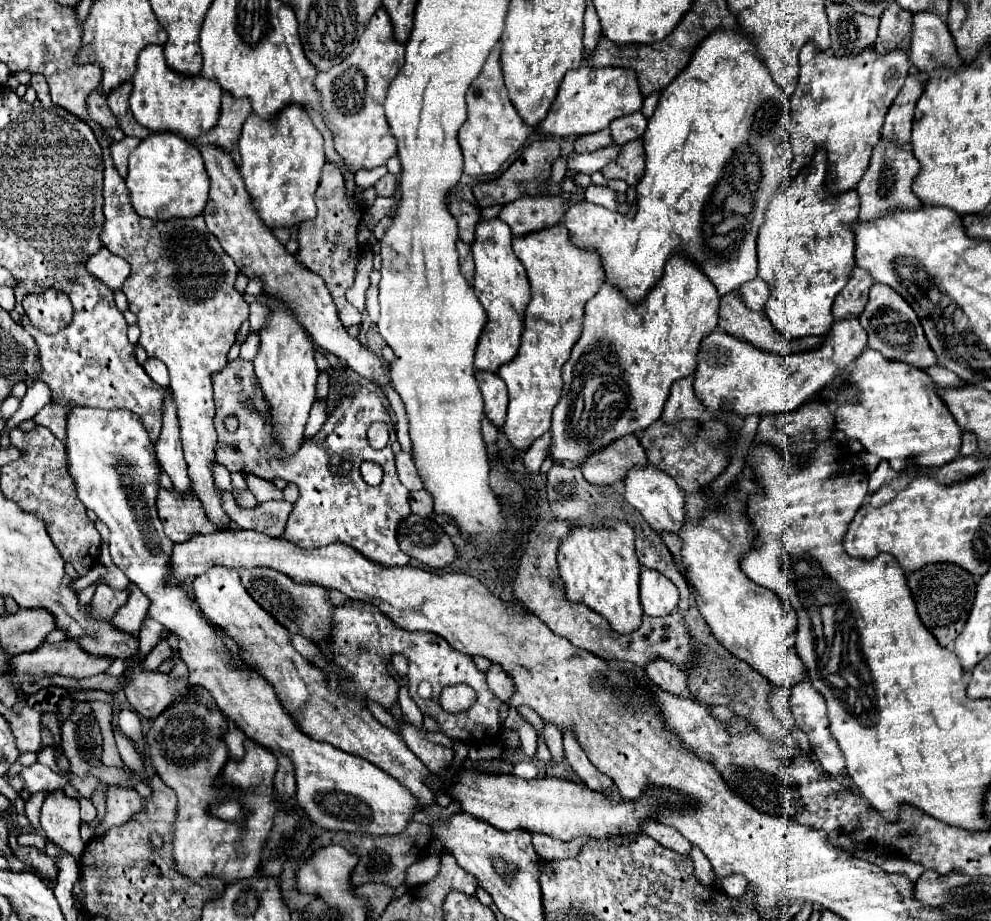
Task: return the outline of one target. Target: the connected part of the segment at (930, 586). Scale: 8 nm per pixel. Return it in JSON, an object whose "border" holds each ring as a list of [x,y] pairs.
{"border":[[[929,563],[921,569],[911,571],[907,575],[907,583],[913,593],[921,621],[925,623],[925,627],[929,627],[929,631],[943,647],[949,647],[949,643],[953,643],[955,637],[961,633],[973,605],[975,577],[953,563]]]}

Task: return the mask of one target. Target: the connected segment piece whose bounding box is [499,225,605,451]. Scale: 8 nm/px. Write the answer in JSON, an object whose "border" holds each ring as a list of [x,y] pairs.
{"border":[[[565,225],[513,237],[513,251],[527,269],[531,301],[525,309],[525,331],[519,351],[515,359],[501,365],[499,375],[509,389],[509,411],[503,431],[519,451],[525,451],[531,441],[551,427],[551,411],[559,403],[563,389],[561,367],[581,333],[585,303],[605,281],[605,269],[601,253],[591,247],[577,247]]]}

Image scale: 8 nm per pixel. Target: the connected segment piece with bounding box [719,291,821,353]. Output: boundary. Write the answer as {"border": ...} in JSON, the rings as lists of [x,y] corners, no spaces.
{"border":[[[731,291],[727,293],[725,297],[721,297],[721,307],[719,307],[719,329],[729,333],[729,335],[735,335],[739,339],[745,339],[753,345],[757,345],[759,349],[765,349],[765,351],[773,351],[773,353],[795,353],[795,351],[801,351],[801,349],[813,349],[821,343],[819,337],[799,337],[799,339],[789,339],[785,337],[783,333],[779,333],[769,317],[763,313],[763,311],[751,311],[749,307],[745,307],[745,303],[741,303],[743,297],[741,293],[737,291]]]}

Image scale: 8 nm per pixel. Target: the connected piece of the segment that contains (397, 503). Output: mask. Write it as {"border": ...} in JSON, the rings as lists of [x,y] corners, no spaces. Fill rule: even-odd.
{"border":[[[241,357],[229,361],[213,375],[213,389],[217,407],[215,429],[219,435],[215,445],[217,463],[225,465],[229,471],[257,475],[261,479],[281,477],[299,487],[299,499],[289,513],[283,533],[287,541],[299,547],[323,547],[339,541],[355,547],[367,559],[387,567],[409,563],[409,557],[397,543],[397,527],[411,515],[409,489],[397,477],[395,457],[391,451],[393,441],[389,441],[383,449],[373,449],[367,441],[367,429],[371,423],[391,423],[383,399],[377,393],[365,385],[357,385],[351,395],[341,397],[339,405],[315,437],[303,439],[297,453],[285,453],[283,445],[275,437],[271,407],[257,383],[251,361]],[[231,415],[239,419],[239,427],[235,431],[225,427],[225,419]],[[363,461],[379,463],[383,467],[385,475],[381,485],[371,487],[363,481],[359,471]]]}

